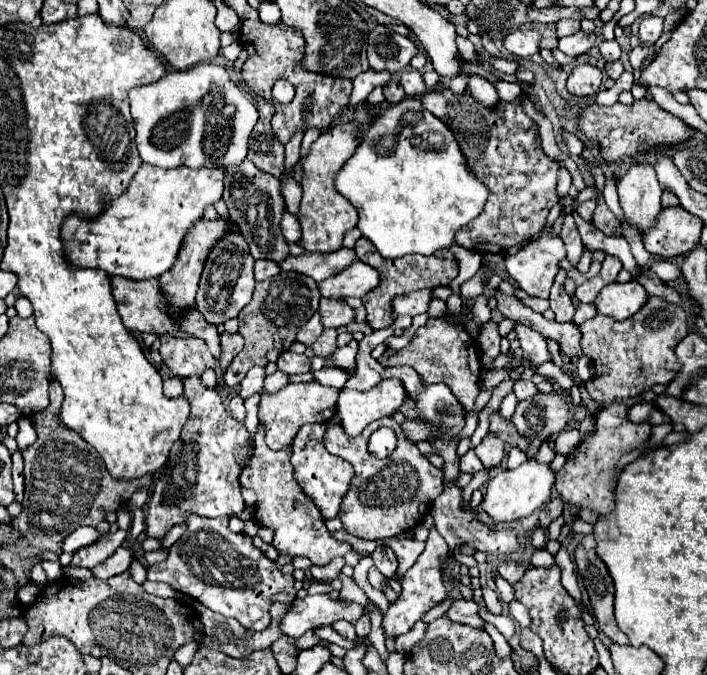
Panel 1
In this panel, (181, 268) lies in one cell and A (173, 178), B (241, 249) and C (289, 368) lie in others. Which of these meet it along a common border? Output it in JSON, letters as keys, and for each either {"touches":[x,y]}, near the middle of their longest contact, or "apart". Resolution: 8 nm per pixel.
{"A":{"touches":[179,249]},"B":{"touches":[205,263]},"C":"apart"}

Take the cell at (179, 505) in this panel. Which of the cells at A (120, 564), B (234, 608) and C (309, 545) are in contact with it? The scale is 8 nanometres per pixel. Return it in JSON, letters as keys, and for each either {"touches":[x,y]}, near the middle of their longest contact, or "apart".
{"A":"apart","B":{"touches":[204,516]},"C":{"touches":[239,475]}}

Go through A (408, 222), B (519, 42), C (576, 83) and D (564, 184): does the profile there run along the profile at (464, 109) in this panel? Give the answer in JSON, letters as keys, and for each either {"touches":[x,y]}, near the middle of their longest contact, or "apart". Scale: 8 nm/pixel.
{"A":{"touches":[465,162]},"B":"apart","C":"apart","D":{"touches":[556,180]}}

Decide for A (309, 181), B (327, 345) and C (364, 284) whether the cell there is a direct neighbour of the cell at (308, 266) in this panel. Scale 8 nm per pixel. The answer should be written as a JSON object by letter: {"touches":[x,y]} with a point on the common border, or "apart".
{"A":{"touches":[324,253]},"B":"apart","C":{"touches":[338,272]}}

